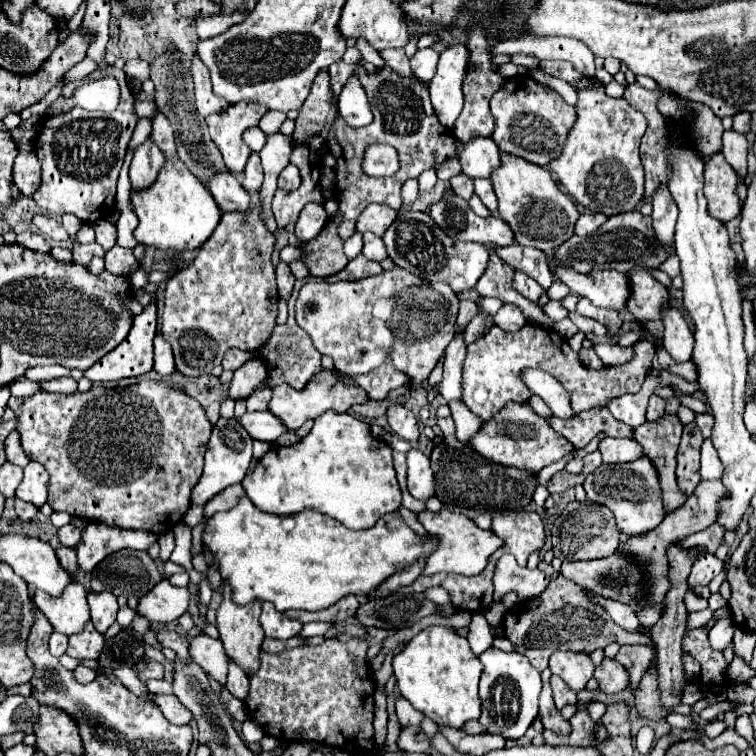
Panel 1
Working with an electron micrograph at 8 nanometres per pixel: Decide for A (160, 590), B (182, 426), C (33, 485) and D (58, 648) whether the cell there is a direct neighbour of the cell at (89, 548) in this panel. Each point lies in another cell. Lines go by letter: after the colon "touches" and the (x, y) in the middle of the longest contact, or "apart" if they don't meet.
A: apart
B: touches (124, 527)
C: apart
D: apart

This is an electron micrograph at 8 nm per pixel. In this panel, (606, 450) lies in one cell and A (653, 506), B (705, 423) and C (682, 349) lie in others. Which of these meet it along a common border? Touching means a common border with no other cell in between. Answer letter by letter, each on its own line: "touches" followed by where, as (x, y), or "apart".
A: touches (622, 462)
B: apart
C: apart

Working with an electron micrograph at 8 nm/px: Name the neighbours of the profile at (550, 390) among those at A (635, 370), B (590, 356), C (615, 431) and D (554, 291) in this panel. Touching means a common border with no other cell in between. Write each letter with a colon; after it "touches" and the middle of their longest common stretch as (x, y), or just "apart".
A: touches (553, 377)
B: apart
C: touches (564, 418)
D: apart

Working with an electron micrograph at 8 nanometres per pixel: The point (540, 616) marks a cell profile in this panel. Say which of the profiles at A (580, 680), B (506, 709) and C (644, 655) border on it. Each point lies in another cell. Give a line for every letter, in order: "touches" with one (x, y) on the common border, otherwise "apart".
A: touches (565, 650)
B: touches (528, 660)
C: touches (636, 643)

